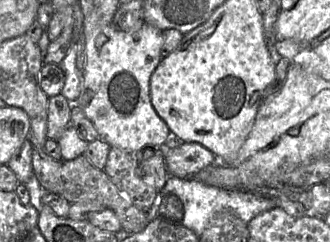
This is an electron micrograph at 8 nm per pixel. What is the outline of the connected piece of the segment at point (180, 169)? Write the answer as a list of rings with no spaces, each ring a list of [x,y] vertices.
[[[184,142],[165,150],[165,163],[170,176],[194,177],[200,170],[217,161],[215,154],[197,142]]]

